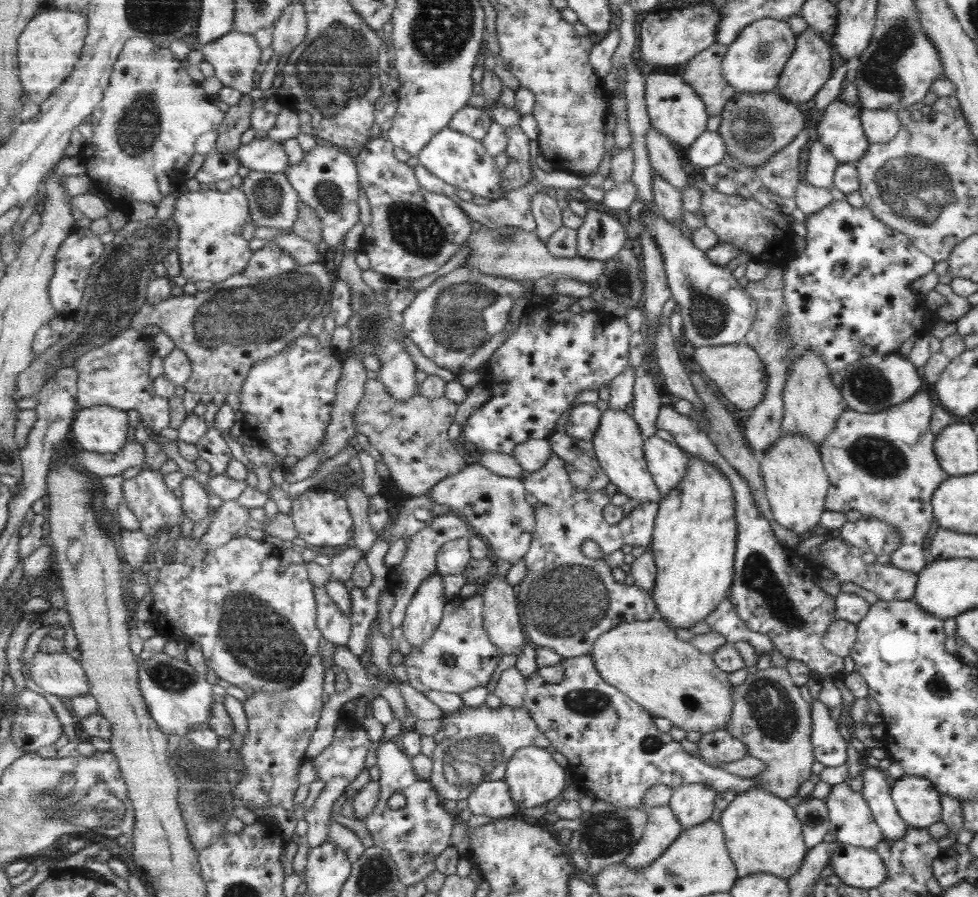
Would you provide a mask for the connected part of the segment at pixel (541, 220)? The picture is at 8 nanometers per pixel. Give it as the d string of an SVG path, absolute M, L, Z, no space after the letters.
M540 192L532 199L534 214L538 221L538 236L548 243L550 238L560 230L564 224L564 211L558 206L558 199L550 192Z

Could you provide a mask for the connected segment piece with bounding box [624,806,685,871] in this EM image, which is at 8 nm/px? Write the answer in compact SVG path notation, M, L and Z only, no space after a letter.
M671 806L651 808L643 840L625 861L631 870L650 869L683 836L685 829Z

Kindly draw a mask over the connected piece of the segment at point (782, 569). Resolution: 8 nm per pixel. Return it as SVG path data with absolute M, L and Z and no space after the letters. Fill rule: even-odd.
M665 404L662 407L660 418L658 419L660 430L669 430L676 436L677 444L680 445L688 454L693 454L709 464L713 464L730 479L730 485L734 489L734 503L736 503L736 552L734 556L734 578L730 589L726 591L728 599L733 603L736 614L746 623L750 630L765 634L774 641L774 648L788 659L800 660L804 662L812 672L818 674L818 680L834 679L843 676L844 659L834 654L822 646L822 636L828 632L830 624L836 620L836 600L835 596L826 594L820 586L820 565L811 561L804 555L795 554L794 551L782 546L782 542L774 535L770 522L760 514L760 510L754 504L754 494L748 486L748 482L738 473L722 456L717 452L717 447L709 438L708 432L700 430L690 415L679 414L674 408L674 404Z

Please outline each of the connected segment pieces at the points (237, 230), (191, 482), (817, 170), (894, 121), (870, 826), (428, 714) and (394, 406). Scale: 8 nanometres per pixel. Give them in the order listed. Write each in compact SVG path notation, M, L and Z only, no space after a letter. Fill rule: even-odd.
M232 187L226 192L197 188L184 191L177 200L172 219L180 225L178 253L182 274L189 281L221 283L235 274L244 273L250 266L255 252L250 248L251 240L246 240L242 231L248 222L254 223L254 218L250 200L242 187Z
M187 476L182 484L184 509L189 518L196 524L202 524L208 516L210 516L210 504L212 504L212 498L210 498L204 484L198 482L198 480Z
M814 141L809 149L805 180L816 188L830 190L834 186L834 174L838 165L838 160L824 148L824 144Z
M863 107L860 112L862 129L868 142L885 143L900 131L900 122L896 111L872 110Z
M848 781L834 784L824 802L829 811L828 831L838 844L875 850L883 840L883 833L874 822L869 804L861 792L850 788Z
M398 676L394 679L398 688L402 690L410 715L422 720L434 720L434 718L444 720L447 713L430 699L426 693L419 691L410 681L402 682Z
M379 378L368 382L365 400L354 418L358 432L368 436L370 443L383 456L393 482L409 497L424 496L446 478L473 464L461 446L448 436L458 408L447 397L432 401L422 394L410 401L396 401Z

